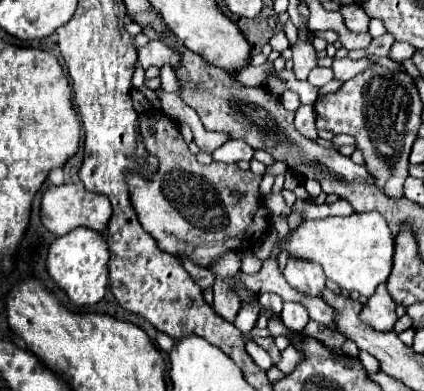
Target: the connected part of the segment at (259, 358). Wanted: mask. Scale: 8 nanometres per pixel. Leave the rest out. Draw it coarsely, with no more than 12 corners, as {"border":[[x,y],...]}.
{"border":[[252,337],[246,351],[260,369],[268,371],[272,359]]}

